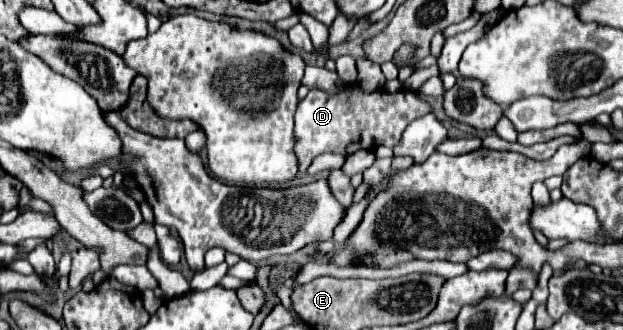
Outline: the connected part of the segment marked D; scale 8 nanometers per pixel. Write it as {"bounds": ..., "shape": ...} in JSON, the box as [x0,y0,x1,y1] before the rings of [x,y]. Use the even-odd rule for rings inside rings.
{"bounds":[295,82,431,174],"shape":[[[355,82],[339,92],[313,88],[299,102],[295,112],[295,134],[299,138],[295,154],[299,158],[299,174],[305,174],[309,164],[321,154],[341,154],[347,158],[357,150],[375,150],[377,146],[393,148],[399,144],[405,126],[413,118],[429,112],[431,104],[411,90],[365,92]]]}

